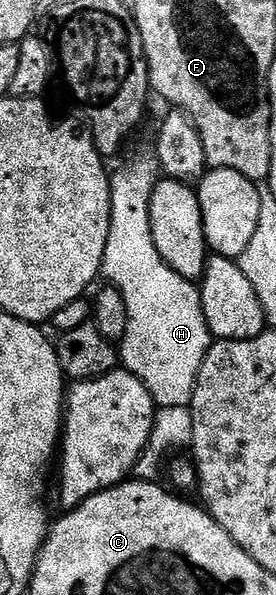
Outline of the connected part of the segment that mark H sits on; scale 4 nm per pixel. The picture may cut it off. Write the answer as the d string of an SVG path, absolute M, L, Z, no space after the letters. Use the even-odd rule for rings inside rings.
M155 151L140 152L132 156L117 172L111 173L112 193L110 194L110 234L106 242L102 276L111 287L122 294L126 302L126 334L118 344L118 360L123 371L137 376L150 390L157 409L164 407L189 407L198 378L198 370L212 349L214 337L208 328L206 314L202 310L199 287L193 281L182 278L158 254L154 246L154 234L150 230L150 198L154 186L162 178L160 163Z

